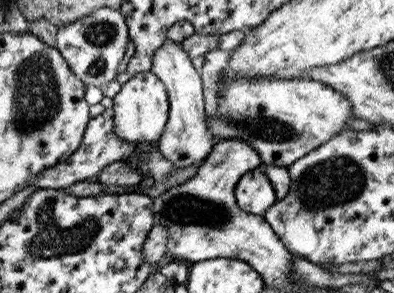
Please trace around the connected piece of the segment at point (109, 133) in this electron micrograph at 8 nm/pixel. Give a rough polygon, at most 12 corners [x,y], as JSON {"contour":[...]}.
{"contour":[[113,110],[88,122],[77,152],[32,185],[63,189],[94,181],[133,146],[113,132]]}

